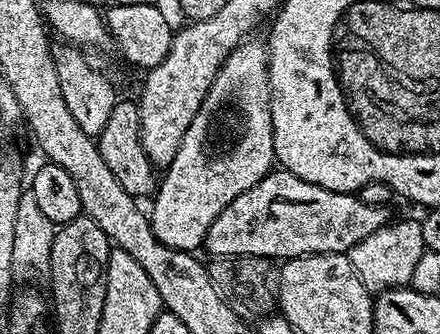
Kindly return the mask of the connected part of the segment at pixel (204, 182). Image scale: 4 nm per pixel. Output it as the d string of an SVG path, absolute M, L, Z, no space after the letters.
M245 38L228 55L227 61L218 69L198 113L194 113L194 121L190 121L190 129L186 129L186 137L182 137L182 145L178 145L178 153L174 161L163 172L151 200L150 222L154 229L154 237L175 251L195 252L196 247L203 248L208 238L210 225L246 189L258 185L273 170L276 163L274 149L274 133L272 132L272 86L268 76L268 44L262 38Z

